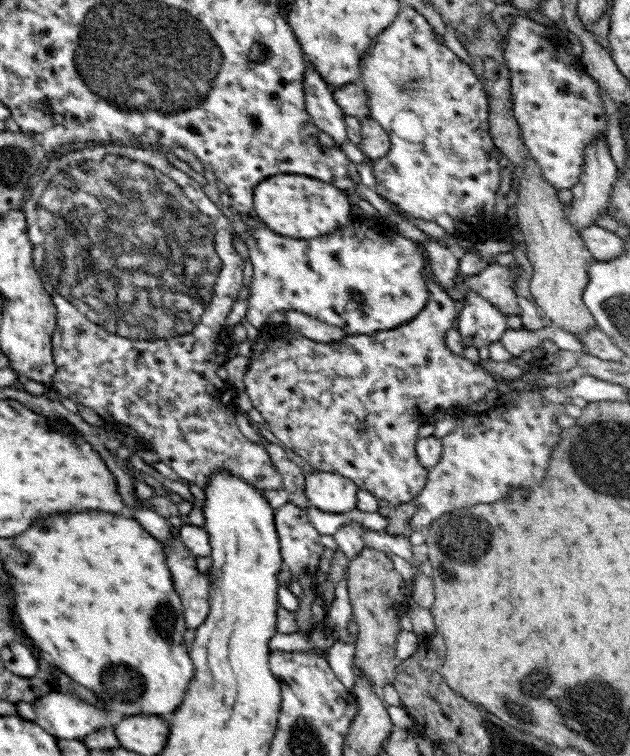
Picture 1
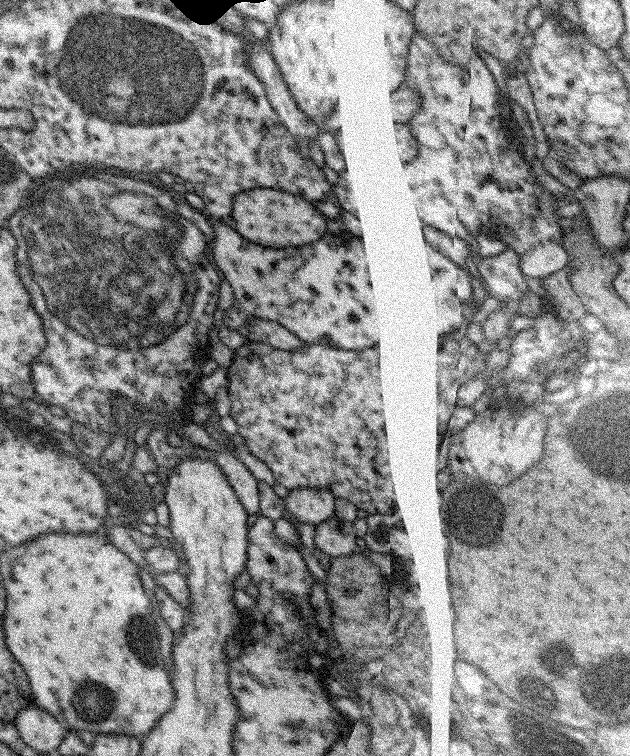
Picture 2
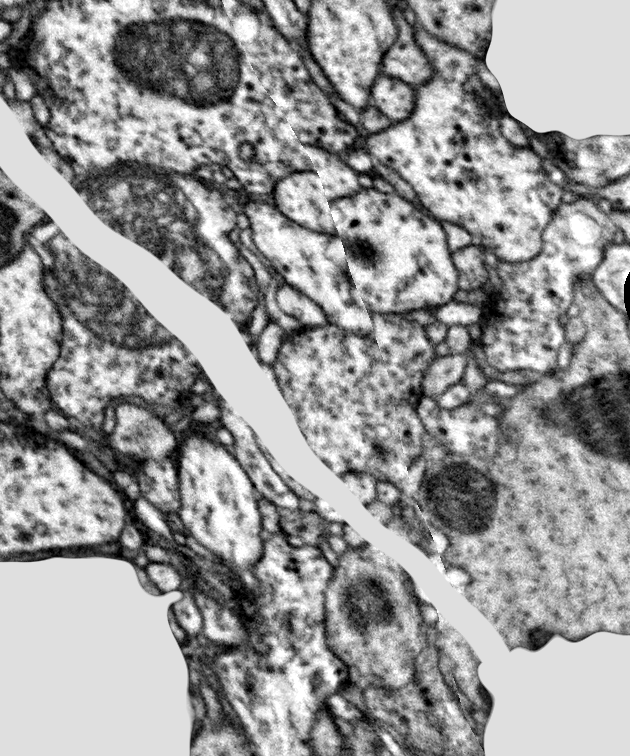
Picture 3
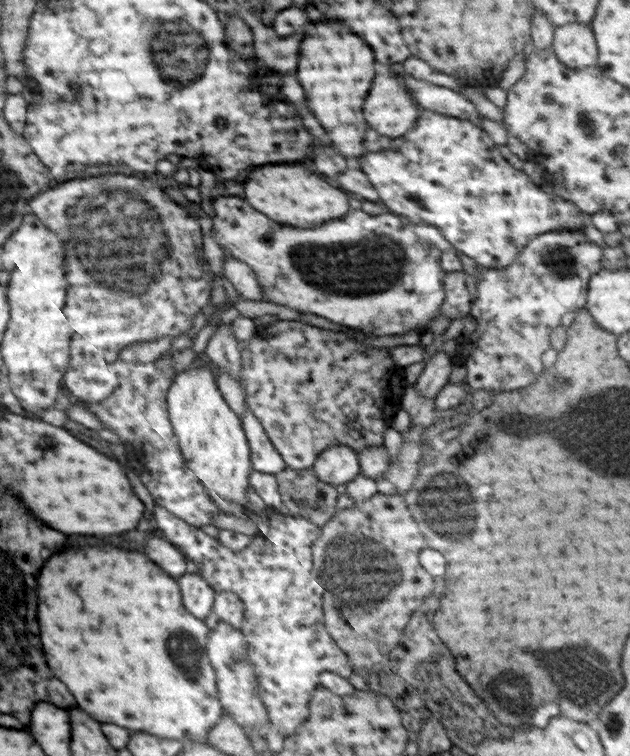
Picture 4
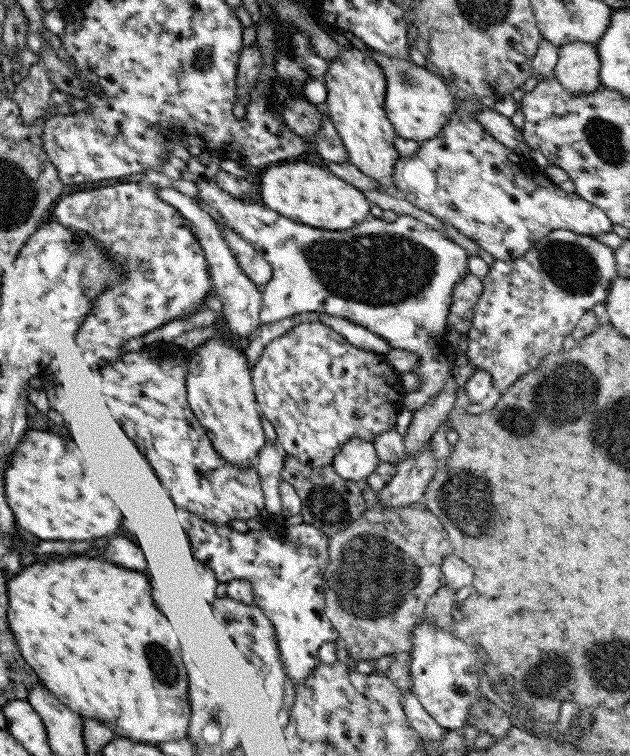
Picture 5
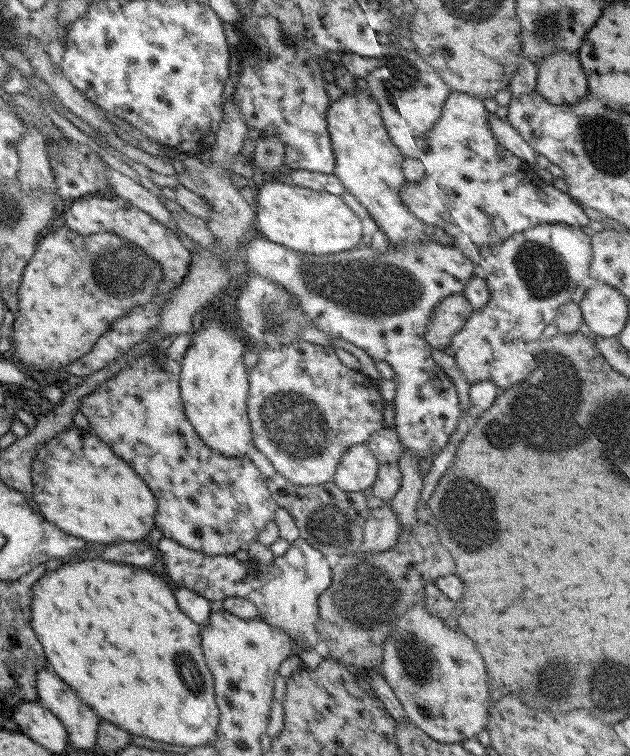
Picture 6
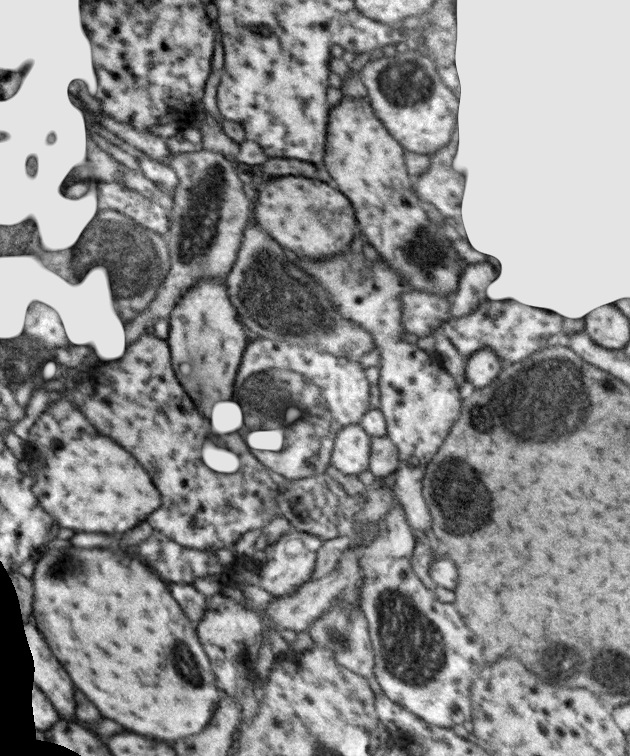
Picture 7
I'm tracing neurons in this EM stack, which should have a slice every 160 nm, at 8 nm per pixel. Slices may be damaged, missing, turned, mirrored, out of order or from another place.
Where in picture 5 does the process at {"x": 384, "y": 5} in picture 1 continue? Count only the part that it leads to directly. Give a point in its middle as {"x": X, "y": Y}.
{"x": 356, "y": 83}

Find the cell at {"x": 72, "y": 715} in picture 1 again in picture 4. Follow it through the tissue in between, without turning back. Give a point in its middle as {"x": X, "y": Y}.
{"x": 50, "y": 726}

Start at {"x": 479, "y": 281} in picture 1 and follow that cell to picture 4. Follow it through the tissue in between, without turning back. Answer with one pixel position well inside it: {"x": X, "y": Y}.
{"x": 458, "y": 302}

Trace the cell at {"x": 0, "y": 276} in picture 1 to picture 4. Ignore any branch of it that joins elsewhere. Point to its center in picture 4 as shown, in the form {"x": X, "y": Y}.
{"x": 45, "y": 306}

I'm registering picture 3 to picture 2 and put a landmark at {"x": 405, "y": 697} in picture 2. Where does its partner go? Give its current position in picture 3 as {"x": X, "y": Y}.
{"x": 407, "y": 733}

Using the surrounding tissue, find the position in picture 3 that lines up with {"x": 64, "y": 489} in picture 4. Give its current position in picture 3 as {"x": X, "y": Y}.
{"x": 54, "y": 503}

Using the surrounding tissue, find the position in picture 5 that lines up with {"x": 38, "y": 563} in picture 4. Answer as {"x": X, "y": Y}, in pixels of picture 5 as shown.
{"x": 10, "y": 566}

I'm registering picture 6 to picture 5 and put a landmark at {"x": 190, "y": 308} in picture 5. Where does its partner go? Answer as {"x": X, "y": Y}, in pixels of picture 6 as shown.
{"x": 185, "y": 327}

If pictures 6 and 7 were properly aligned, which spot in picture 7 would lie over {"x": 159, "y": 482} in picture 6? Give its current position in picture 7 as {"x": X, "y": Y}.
{"x": 152, "y": 470}

